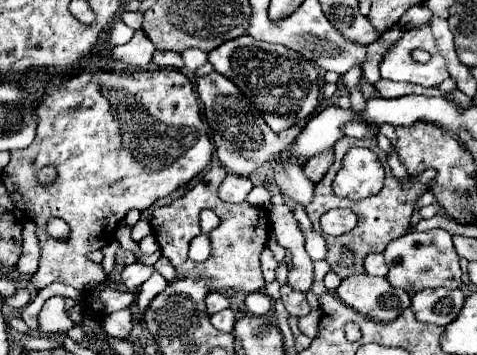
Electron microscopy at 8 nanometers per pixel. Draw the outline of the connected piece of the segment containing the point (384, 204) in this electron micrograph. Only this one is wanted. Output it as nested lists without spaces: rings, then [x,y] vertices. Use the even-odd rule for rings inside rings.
[[[346,137],[346,139],[338,141],[336,147],[334,147],[334,163],[332,163],[332,167],[328,169],[328,173],[324,175],[324,179],[316,183],[316,211],[314,211],[316,217],[310,217],[314,229],[320,233],[320,231],[322,231],[322,229],[320,229],[320,217],[322,217],[326,211],[334,209],[334,207],[348,207],[348,209],[352,209],[352,211],[358,215],[358,225],[354,227],[354,231],[344,233],[342,237],[330,237],[330,235],[324,237],[324,239],[326,239],[326,245],[328,245],[326,261],[332,265],[332,271],[336,271],[342,279],[348,277],[348,275],[362,273],[362,271],[364,271],[362,259],[364,259],[368,253],[382,253],[382,249],[384,249],[392,239],[396,239],[396,237],[400,237],[400,235],[406,233],[406,227],[410,225],[410,217],[412,217],[412,211],[414,211],[412,205],[430,189],[432,179],[434,179],[434,171],[428,169],[428,171],[424,171],[424,173],[420,173],[420,175],[410,175],[406,181],[400,181],[400,179],[396,179],[396,177],[392,175],[392,171],[388,169],[388,165],[384,165],[384,169],[386,169],[386,181],[384,181],[384,187],[382,187],[382,191],[380,191],[378,195],[368,197],[368,199],[360,199],[360,201],[350,201],[350,199],[336,197],[334,191],[332,191],[334,173],[336,173],[336,171],[340,169],[340,165],[342,165],[344,153],[346,153],[348,149],[352,149],[352,147],[368,147],[368,149],[372,149],[372,151],[380,151],[374,139],[362,141],[362,139]],[[348,249],[354,253],[354,265],[344,267],[340,259],[342,259],[342,253],[348,251]]]

